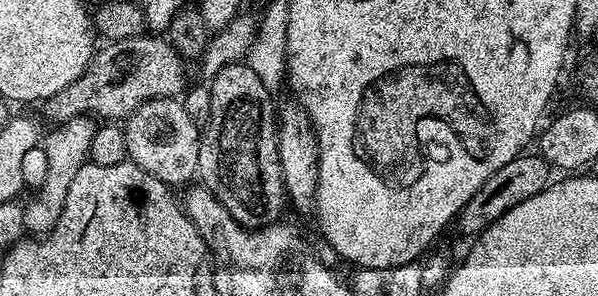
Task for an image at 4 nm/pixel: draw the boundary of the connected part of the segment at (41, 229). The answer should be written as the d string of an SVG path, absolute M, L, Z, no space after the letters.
M77 115L73 119L67 119L56 124L53 132L46 134L43 139L45 147L45 176L41 179L41 188L37 191L37 196L30 203L24 204L23 225L26 232L33 237L44 237L49 234L49 230L56 225L61 213L67 189L71 189L71 181L75 173L87 162L89 150L91 149L91 137L95 137L98 124L90 116Z

